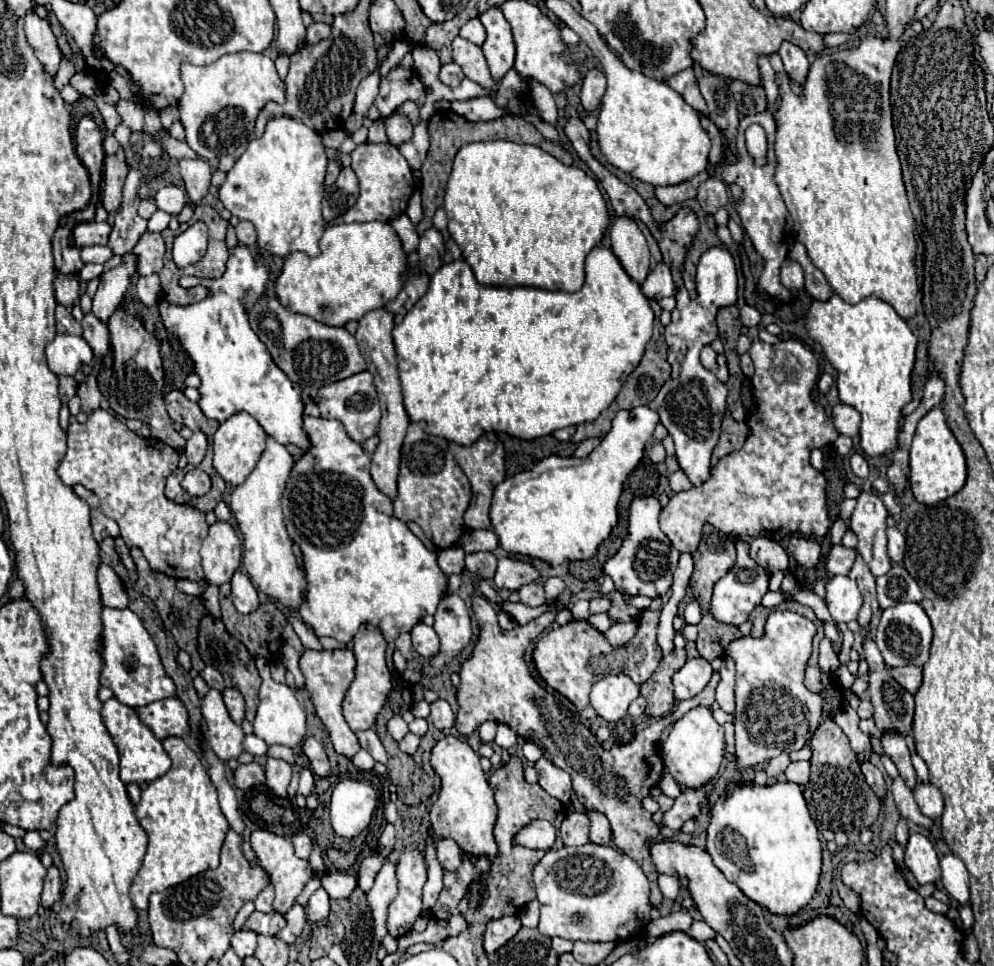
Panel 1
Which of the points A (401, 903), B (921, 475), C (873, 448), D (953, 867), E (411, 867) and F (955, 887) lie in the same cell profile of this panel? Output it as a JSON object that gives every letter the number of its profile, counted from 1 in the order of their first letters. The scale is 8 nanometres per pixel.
{"A":1,"B":2,"C":3,"D":4,"E":1,"F":4}

